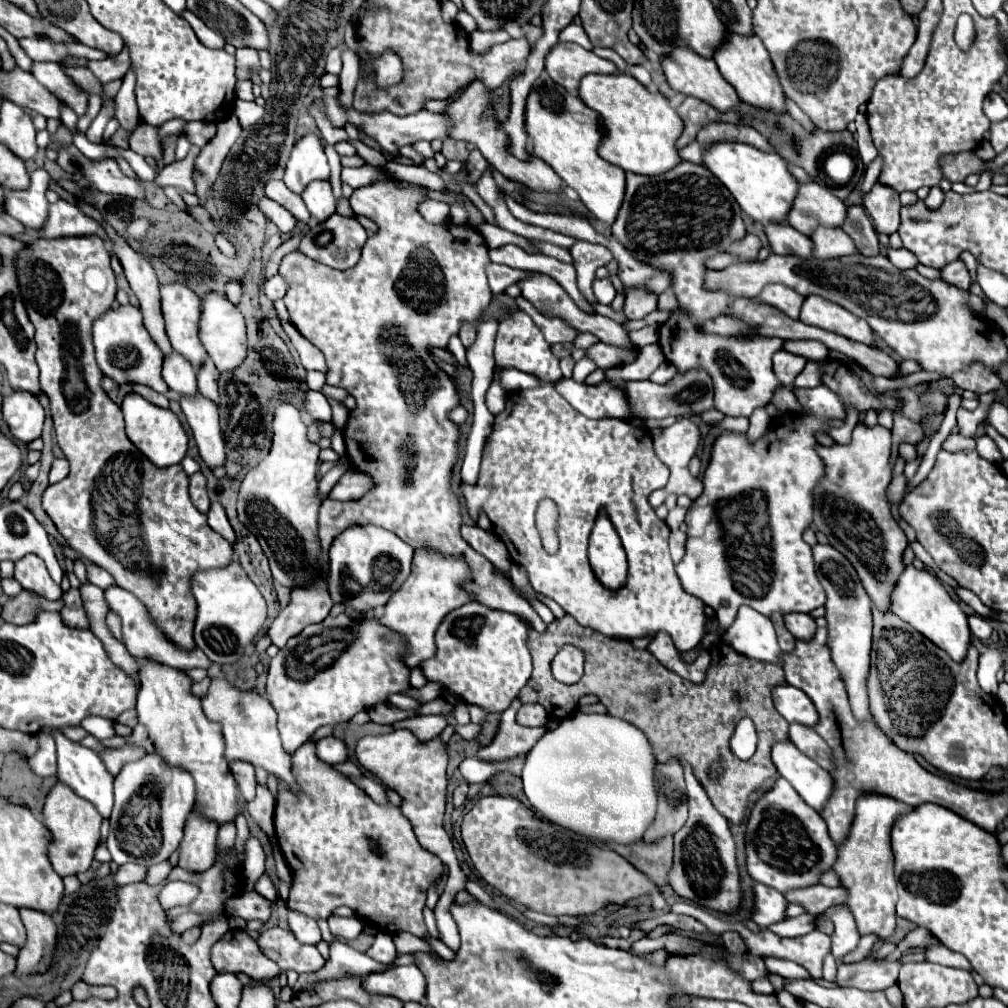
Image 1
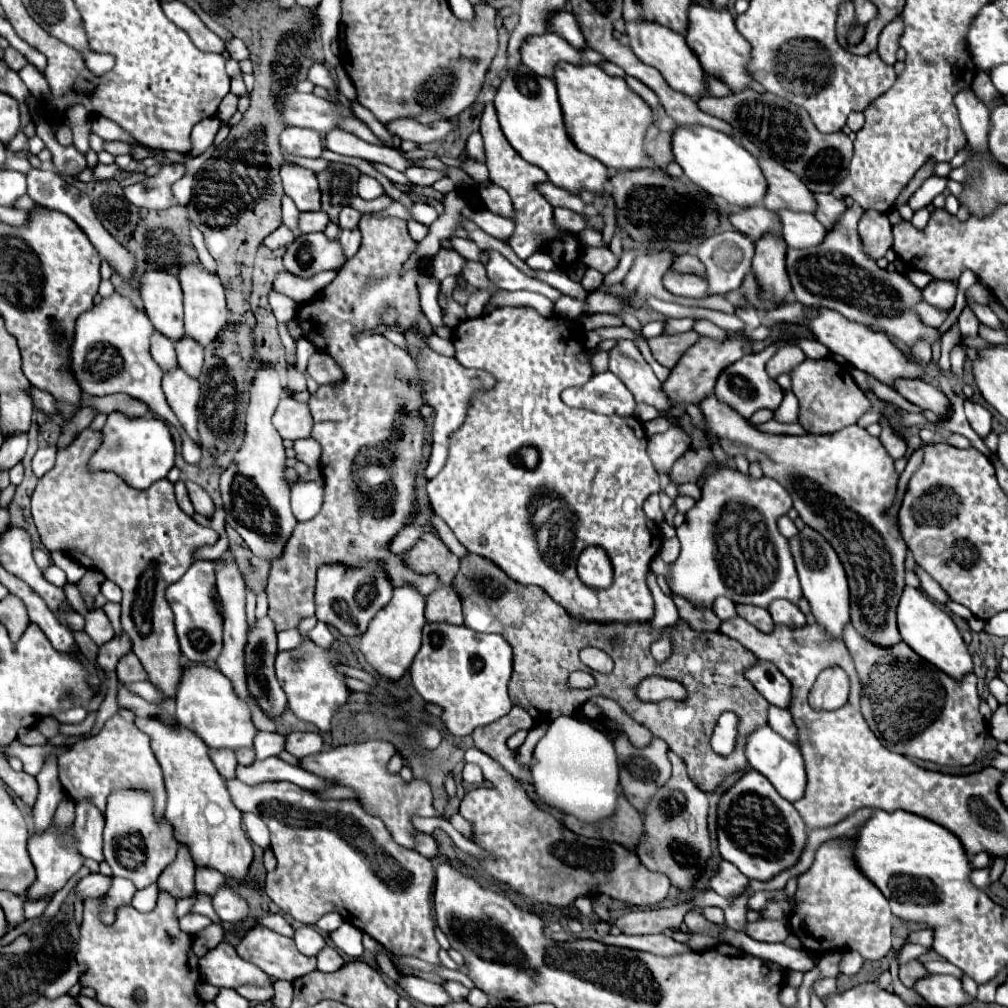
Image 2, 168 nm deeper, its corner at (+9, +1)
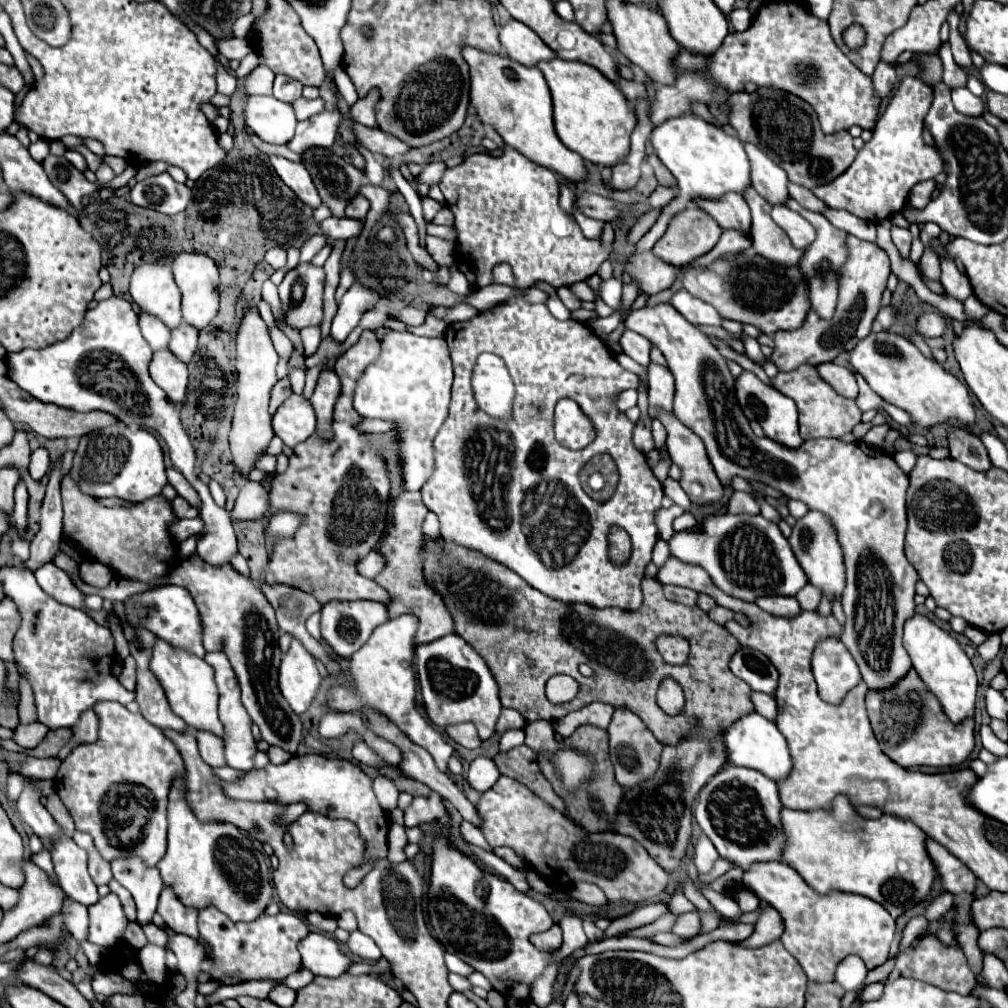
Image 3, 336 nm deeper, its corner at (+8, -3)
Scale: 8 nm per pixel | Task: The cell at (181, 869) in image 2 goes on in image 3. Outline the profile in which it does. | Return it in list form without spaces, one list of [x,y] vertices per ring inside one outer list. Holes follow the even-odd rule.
[[[168,885],[160,893],[158,913],[162,915],[166,925],[176,933],[198,937],[198,927],[196,927],[198,911],[194,907],[186,907]]]

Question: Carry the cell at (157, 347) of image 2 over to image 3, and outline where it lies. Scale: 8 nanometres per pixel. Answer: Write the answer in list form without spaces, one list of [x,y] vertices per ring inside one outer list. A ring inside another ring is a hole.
[[[140,313],[140,329],[152,351],[164,351],[170,343],[170,329],[160,321],[154,319],[148,313]]]

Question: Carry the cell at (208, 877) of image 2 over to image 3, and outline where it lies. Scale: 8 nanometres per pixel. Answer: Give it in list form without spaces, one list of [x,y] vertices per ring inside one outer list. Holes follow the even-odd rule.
[[[214,905],[204,907],[198,917],[200,939],[210,951],[210,957],[216,959],[218,967],[210,971],[210,975],[226,985],[234,985],[236,981],[230,977],[232,971],[240,971],[242,981],[252,979],[284,979],[292,971],[300,967],[298,941],[308,933],[306,923],[296,913],[278,913],[274,917],[260,915],[250,923],[234,923]]]

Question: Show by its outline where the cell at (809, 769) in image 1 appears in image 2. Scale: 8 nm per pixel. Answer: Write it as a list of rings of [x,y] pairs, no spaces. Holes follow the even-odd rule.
[[[769,725],[765,727],[757,727],[755,731],[751,731],[745,739],[745,757],[751,769],[757,769],[761,775],[765,775],[773,787],[791,803],[795,803],[797,799],[803,797],[805,793],[805,785],[807,785],[807,773],[805,773],[805,763],[803,757],[799,753],[799,749],[787,741],[785,737],[781,737],[777,731],[773,731]]]

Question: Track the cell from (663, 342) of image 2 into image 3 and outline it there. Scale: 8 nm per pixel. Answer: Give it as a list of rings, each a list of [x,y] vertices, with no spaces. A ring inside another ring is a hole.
[[[858,237],[848,239],[848,261],[846,271],[842,271],[842,295],[838,297],[838,307],[832,319],[820,319],[814,311],[808,311],[802,327],[794,331],[776,331],[774,333],[774,351],[770,357],[764,357],[758,361],[760,367],[766,363],[774,363],[778,371],[794,371],[796,367],[808,363],[808,365],[820,365],[834,361],[840,353],[848,351],[864,339],[872,331],[872,321],[876,313],[880,311],[880,297],[886,287],[888,275],[890,275],[890,259],[888,253],[878,247],[876,243],[862,241]]]

